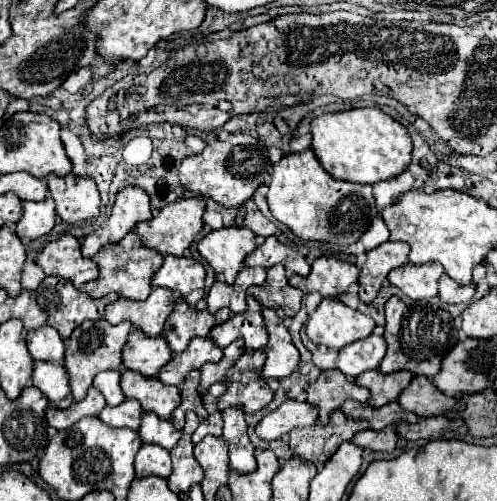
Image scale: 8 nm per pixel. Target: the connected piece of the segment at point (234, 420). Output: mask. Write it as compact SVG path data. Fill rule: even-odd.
M240 406L226 408L222 412L224 416L224 434L222 438L228 442L230 448L230 468L236 472L254 472L256 460L254 460L254 446L246 434L246 420Z

